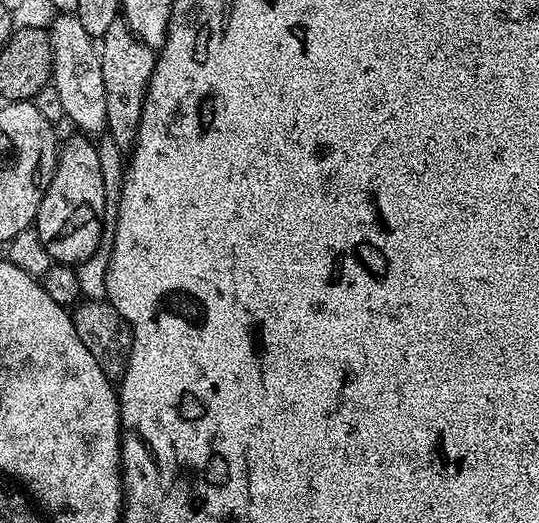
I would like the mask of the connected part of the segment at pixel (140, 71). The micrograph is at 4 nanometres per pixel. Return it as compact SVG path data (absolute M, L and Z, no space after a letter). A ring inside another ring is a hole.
M120 18L113 22L110 30L106 30L98 51L102 66L102 86L106 98L108 123L106 132L113 136L114 142L120 149L128 150L136 143L138 126L142 122L142 106L156 65L156 56L153 49L143 44Z

